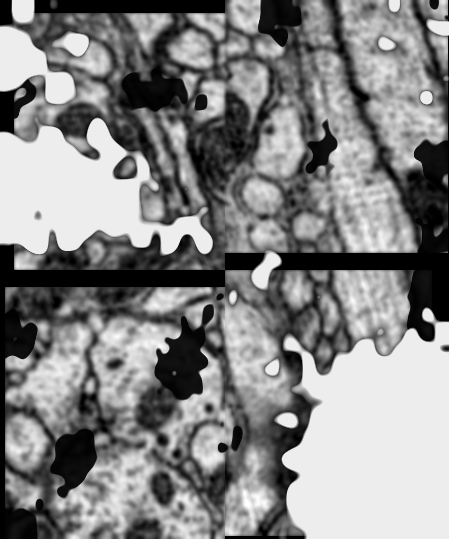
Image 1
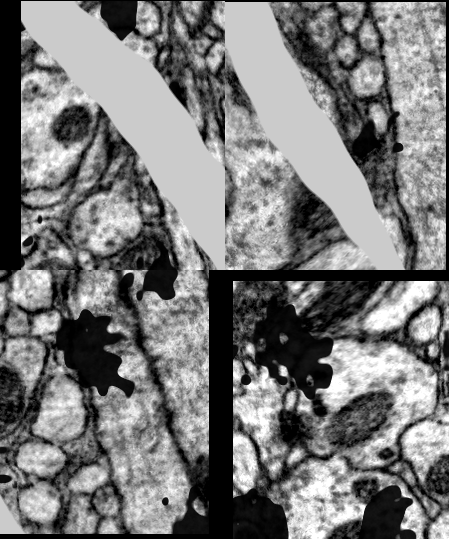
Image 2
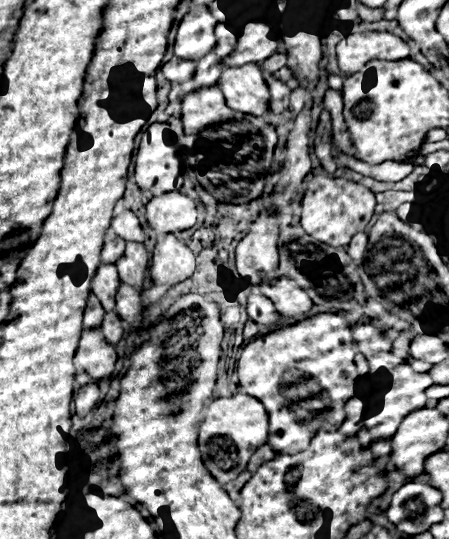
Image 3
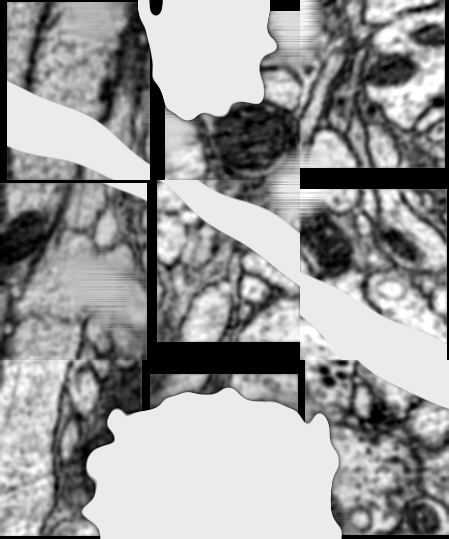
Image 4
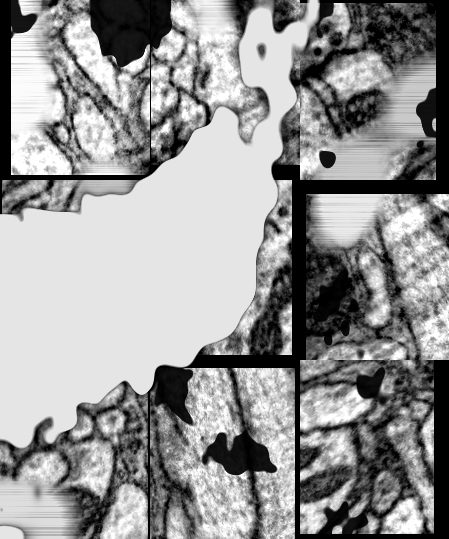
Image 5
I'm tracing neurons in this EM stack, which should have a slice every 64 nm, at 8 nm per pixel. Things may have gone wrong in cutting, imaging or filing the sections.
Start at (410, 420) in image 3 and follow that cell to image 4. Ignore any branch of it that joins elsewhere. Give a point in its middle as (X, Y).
(430, 419)

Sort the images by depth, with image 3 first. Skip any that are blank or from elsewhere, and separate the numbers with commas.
3, 2, 1, 4, 5

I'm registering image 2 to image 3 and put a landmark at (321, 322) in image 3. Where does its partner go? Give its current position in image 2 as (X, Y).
(341, 353)

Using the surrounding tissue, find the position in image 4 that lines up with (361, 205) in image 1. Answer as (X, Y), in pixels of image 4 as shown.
(73, 247)

